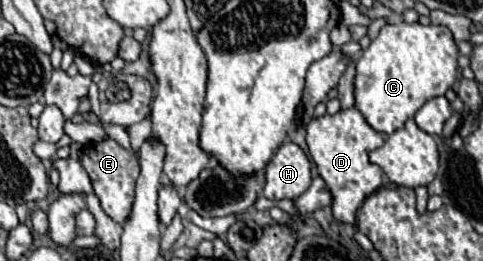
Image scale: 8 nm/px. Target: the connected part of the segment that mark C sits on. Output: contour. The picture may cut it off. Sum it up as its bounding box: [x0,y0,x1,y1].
[354,22,458,136]

